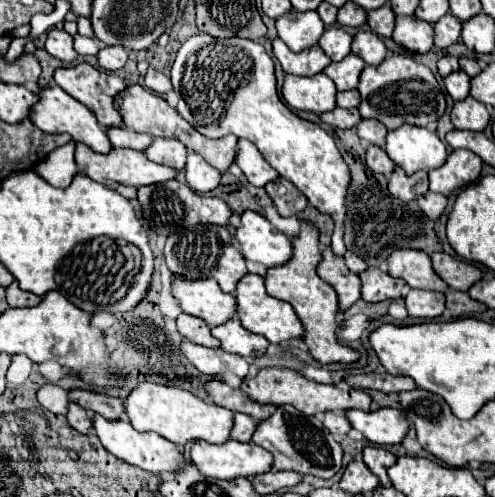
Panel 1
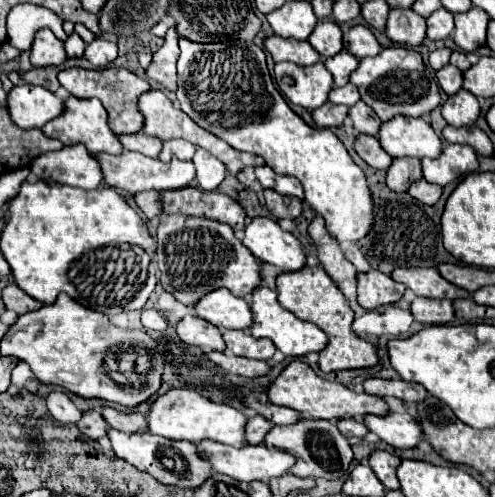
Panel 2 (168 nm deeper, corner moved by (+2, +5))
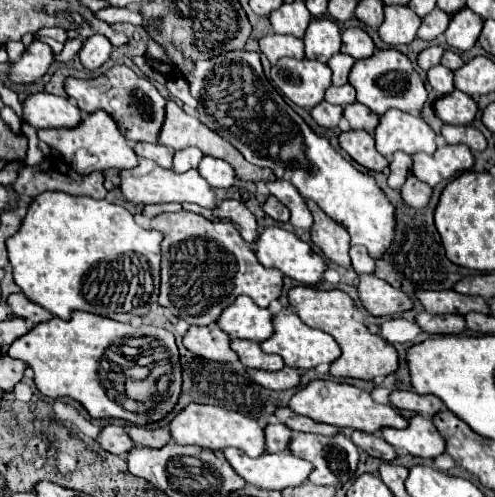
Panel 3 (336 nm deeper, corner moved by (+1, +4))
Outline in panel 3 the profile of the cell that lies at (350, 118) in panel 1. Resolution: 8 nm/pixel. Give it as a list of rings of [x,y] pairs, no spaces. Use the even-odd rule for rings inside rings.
[[[322,101],[310,111],[310,115],[322,127],[338,127],[338,121],[342,119],[342,111],[344,109],[340,105],[332,105],[328,101]]]

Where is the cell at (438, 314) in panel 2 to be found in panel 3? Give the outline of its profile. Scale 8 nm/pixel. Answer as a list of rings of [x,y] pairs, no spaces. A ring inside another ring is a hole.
[[[422,311],[416,317],[416,323],[422,331],[432,333],[432,335],[460,335],[466,329],[464,317],[458,315],[430,315],[426,311]]]

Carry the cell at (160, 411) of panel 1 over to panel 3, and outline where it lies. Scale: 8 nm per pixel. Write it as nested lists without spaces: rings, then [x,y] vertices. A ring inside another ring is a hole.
[[[190,403],[170,423],[170,433],[172,433],[172,439],[180,445],[198,445],[198,447],[212,449],[212,451],[236,447],[236,449],[242,449],[248,457],[258,457],[258,455],[266,453],[264,427],[256,419],[250,419],[250,417],[238,413],[238,411],[230,411],[230,409],[224,409],[224,407]]]

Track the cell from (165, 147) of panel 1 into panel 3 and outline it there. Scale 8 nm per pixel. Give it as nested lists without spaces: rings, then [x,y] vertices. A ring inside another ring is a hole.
[[[188,147],[188,149],[182,149],[182,151],[176,151],[174,153],[174,171],[176,173],[186,173],[190,169],[196,169],[198,163],[202,161],[202,151],[194,149],[194,147]]]

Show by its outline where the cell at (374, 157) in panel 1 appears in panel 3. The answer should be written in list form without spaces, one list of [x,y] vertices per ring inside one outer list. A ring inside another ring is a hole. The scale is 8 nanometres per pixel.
[[[346,131],[340,133],[338,143],[342,151],[346,151],[356,163],[370,171],[384,171],[388,167],[388,159],[376,151],[374,137],[366,131]]]

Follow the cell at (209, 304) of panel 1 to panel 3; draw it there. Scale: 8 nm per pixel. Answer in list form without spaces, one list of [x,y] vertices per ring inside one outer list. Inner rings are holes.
[[[240,295],[234,305],[222,313],[218,327],[232,339],[250,339],[262,343],[274,335],[272,319],[274,315],[268,309],[262,309],[250,297]]]

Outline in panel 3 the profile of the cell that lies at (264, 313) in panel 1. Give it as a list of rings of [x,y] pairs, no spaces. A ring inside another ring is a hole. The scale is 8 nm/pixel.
[[[278,313],[274,315],[274,327],[276,333],[274,337],[270,337],[266,343],[262,343],[262,351],[266,353],[276,353],[284,359],[284,363],[288,367],[296,367],[296,369],[314,369],[320,363],[334,363],[340,357],[340,347],[334,341],[332,335],[320,331],[320,329],[312,329],[306,323],[300,321],[298,315],[292,313]]]

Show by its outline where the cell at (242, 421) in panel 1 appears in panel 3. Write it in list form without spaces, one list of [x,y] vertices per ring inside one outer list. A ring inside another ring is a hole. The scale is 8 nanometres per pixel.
[[[270,423],[266,425],[266,447],[270,453],[286,451],[292,439],[292,429],[288,429],[284,423]]]

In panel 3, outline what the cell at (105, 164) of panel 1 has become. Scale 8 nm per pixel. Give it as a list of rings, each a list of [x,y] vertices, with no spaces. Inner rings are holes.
[[[140,159],[140,165],[130,169],[130,171],[120,171],[120,191],[122,195],[134,203],[134,205],[152,205],[152,203],[196,203],[208,209],[216,209],[218,207],[218,199],[214,189],[206,183],[206,179],[200,177],[200,173],[194,171],[186,171],[186,173],[174,173],[170,169],[162,169],[158,167],[154,161],[148,159]]]

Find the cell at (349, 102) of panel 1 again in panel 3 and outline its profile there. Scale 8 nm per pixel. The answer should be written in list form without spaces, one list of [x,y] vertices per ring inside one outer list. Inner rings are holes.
[[[350,83],[340,85],[340,87],[330,85],[330,87],[326,89],[324,99],[326,99],[328,103],[334,103],[334,105],[342,105],[342,107],[344,107],[344,105],[356,101],[356,91],[354,91],[354,87],[352,87]]]

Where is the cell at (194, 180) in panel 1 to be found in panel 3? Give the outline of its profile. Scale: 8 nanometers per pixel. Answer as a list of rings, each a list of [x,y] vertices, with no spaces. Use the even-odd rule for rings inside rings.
[[[204,157],[198,173],[212,185],[212,187],[232,187],[236,181],[236,173],[230,163],[220,161],[216,157]]]

